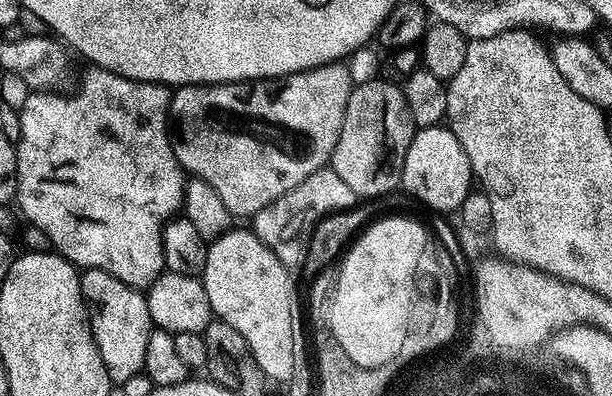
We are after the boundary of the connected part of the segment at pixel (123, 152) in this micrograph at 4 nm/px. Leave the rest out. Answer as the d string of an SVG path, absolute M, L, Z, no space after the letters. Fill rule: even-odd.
M97 66L87 67L78 89L71 96L61 96L58 90L31 91L28 102L17 113L18 140L16 136L16 151L18 154L18 195L16 208L22 212L50 239L49 247L63 256L65 260L79 269L99 268L112 273L120 282L128 286L145 290L162 273L166 267L164 250L162 249L162 232L166 224L179 215L182 207L182 195L186 189L187 177L184 175L174 153L172 132L170 126L171 89L164 84L153 84L143 80L129 80L115 72L109 72Z

